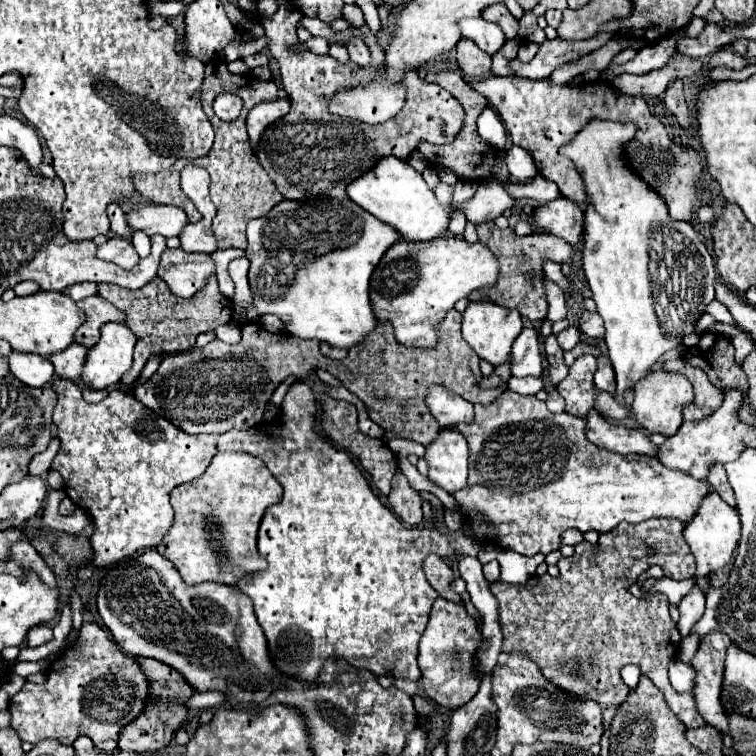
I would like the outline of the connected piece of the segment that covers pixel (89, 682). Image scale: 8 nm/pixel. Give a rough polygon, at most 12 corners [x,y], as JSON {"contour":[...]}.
{"contour":[[104,628],[12,696],[24,742],[114,752],[148,682]]}

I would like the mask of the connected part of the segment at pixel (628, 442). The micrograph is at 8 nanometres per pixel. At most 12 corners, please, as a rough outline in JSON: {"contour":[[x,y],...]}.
{"contour":[[594,408],[588,438],[618,454],[658,454],[650,436],[610,424]]}

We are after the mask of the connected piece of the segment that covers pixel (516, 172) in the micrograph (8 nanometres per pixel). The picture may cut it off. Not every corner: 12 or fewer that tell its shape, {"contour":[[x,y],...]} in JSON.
{"contour":[[512,144],[504,160],[516,180],[538,174],[534,160],[524,148]]}

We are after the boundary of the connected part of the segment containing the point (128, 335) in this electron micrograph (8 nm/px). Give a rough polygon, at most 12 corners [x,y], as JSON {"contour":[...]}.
{"contour":[[126,324],[102,326],[82,382],[102,390],[132,368],[136,338]]}

